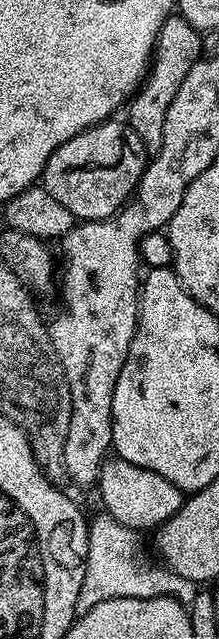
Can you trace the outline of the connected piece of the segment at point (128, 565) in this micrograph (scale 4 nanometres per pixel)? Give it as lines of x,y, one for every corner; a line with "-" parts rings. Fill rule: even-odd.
137,531
131,534
131,545
87,545
86,563
91,565
91,577
81,581
75,612
83,616
97,606
115,598
172,597
189,605
199,592
196,582
185,579
163,565
145,565
137,560
141,551
141,537

